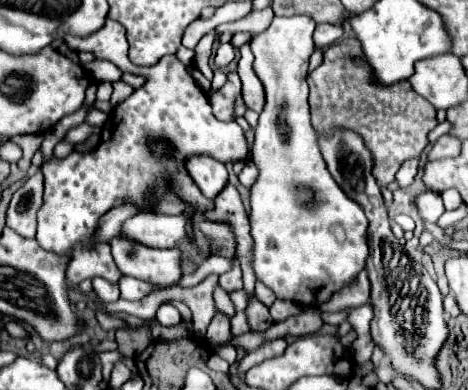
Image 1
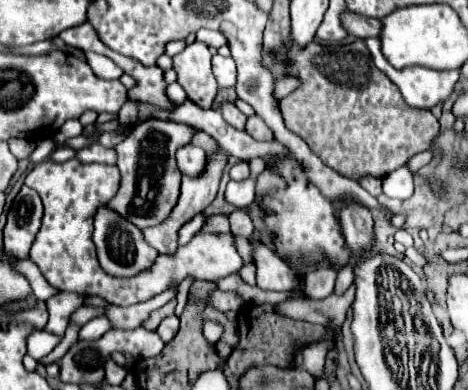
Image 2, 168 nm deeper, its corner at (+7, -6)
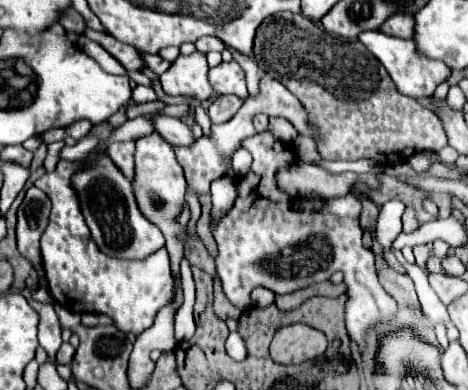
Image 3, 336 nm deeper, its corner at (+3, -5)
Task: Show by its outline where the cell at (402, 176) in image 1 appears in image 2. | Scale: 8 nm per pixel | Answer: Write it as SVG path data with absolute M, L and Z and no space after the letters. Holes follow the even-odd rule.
M424 150L424 152L420 152L420 154L410 158L410 168L412 168L412 172L418 172L420 168L428 166L432 160L434 160L434 152L432 150Z

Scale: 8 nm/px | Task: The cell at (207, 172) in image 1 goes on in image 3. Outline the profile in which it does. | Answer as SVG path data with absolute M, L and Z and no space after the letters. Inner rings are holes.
M158 115L154 119L154 127L160 135L164 135L164 139L170 143L170 145L176 145L176 147L182 147L182 145L192 145L194 139L194 133L190 129L190 125L186 125L184 121L180 119L172 119L172 117L162 117Z

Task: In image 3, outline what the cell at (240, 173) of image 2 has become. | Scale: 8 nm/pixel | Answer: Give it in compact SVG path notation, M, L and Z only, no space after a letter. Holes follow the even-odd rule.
M240 149L232 155L232 169L236 177L244 177L244 173L248 173L250 167L252 167L252 155L246 149Z

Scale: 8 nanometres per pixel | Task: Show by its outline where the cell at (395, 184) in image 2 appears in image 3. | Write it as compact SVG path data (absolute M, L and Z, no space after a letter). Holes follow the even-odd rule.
M420 151L420 153L412 155L406 163L408 163L416 173L426 173L426 171L432 167L432 163L434 163L432 155L434 155L434 151Z

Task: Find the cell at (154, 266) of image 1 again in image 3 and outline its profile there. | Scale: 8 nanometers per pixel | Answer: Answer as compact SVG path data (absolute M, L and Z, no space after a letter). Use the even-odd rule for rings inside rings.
M104 151L98 153L96 165L72 177L72 185L78 191L80 207L82 207L86 225L90 227L92 239L102 253L106 253L108 257L132 261L132 259L144 259L152 255L154 249L164 247L164 237L160 229L152 225L138 211L130 181L120 173L116 165L112 165L112 161L104 155Z

